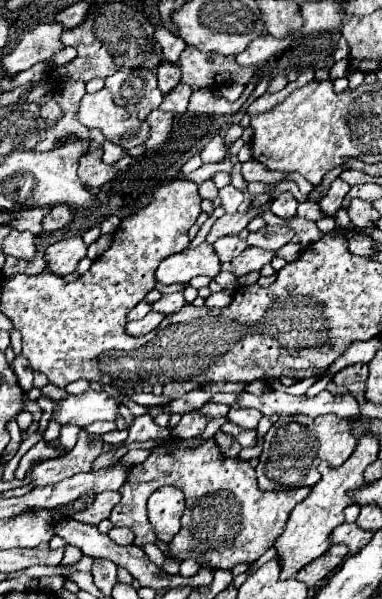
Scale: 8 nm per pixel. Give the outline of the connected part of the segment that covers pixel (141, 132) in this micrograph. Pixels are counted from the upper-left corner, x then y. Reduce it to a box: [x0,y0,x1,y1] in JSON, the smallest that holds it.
[79,89,149,151]

